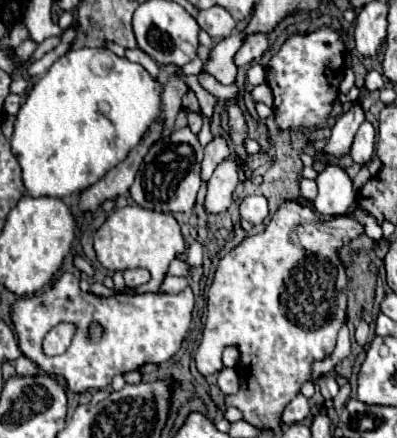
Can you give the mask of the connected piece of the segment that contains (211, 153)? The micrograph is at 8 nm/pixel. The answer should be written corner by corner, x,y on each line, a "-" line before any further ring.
216,135
206,147
204,147
204,159
202,159
202,179
208,181
214,173
216,165
224,161
230,155
230,147
222,135

